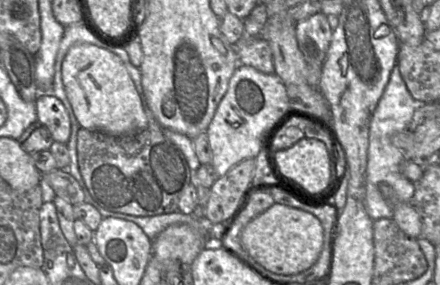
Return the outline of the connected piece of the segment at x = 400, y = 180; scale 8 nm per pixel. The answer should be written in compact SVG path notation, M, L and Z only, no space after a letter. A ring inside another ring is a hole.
M395 65L390 74L389 82L374 110L369 126L365 208L373 221L392 218L395 204L411 203L415 194L415 184L401 172L401 165L405 156L400 149L392 144L391 136L395 132L410 129L417 122L419 105L410 94L399 68ZM380 183L386 183L393 188L395 203L388 203L383 198L378 189Z

